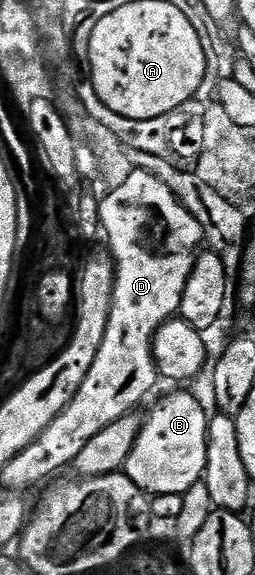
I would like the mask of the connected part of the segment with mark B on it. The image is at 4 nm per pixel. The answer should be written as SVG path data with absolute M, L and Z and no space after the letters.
M171 393L140 424L137 443L129 451L125 472L148 495L185 494L203 479L207 466L209 413L191 393Z

